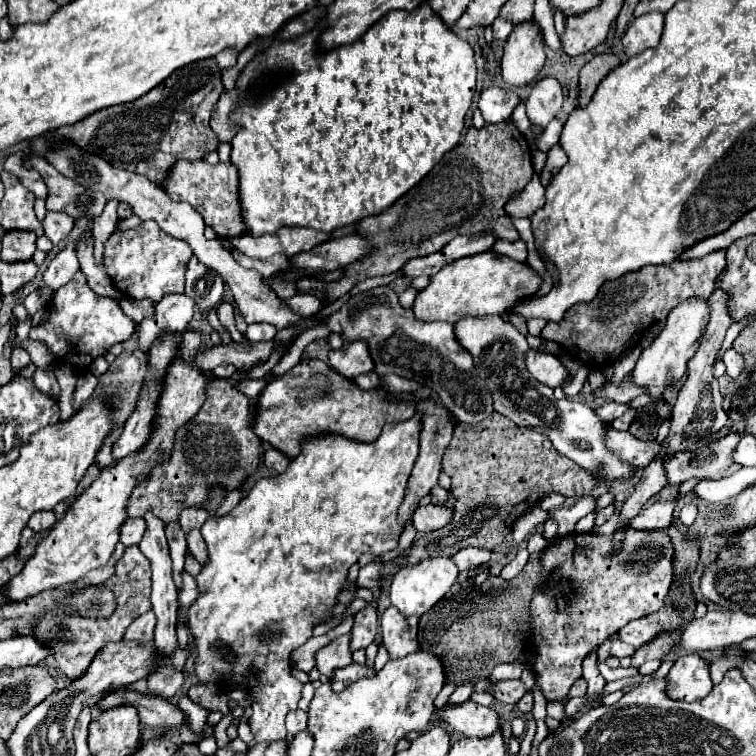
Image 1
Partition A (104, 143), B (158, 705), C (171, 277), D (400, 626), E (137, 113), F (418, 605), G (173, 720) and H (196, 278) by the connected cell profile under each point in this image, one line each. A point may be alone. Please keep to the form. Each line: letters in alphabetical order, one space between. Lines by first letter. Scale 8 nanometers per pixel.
A E
B G
C
D
F
H

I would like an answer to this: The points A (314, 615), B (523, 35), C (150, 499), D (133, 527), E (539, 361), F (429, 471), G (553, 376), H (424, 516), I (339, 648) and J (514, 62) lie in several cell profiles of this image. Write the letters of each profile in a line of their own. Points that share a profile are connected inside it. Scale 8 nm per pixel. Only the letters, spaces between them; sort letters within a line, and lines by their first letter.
A
B J
C
D
E G
F
H
I

